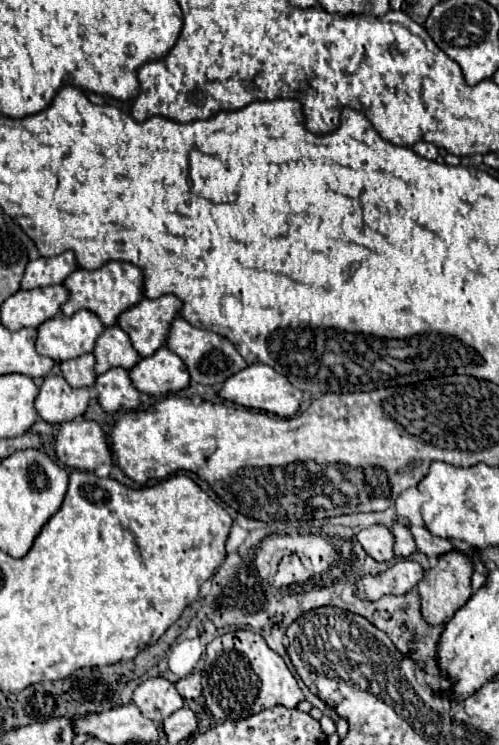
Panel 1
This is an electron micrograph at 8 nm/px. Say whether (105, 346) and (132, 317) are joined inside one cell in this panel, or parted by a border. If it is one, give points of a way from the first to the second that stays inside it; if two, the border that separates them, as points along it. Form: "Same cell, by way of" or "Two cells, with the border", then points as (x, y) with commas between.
Two cells, with the border (116, 325), (119, 326), (121, 330), (124, 330), (129, 335), (133, 348), (135, 348), (137, 354), (139, 354), (139, 356), (142, 357)

